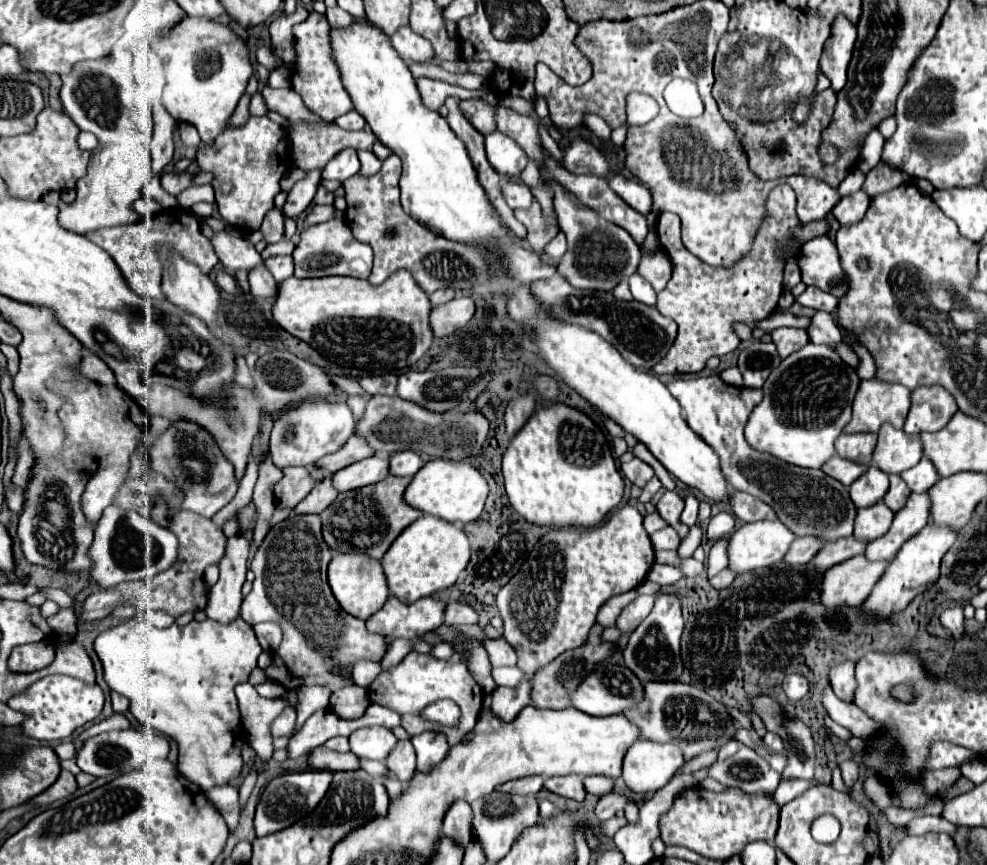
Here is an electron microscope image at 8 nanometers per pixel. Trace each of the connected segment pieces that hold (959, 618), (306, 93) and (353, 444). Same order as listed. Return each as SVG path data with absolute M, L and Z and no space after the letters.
M960 608L944 610L944 612L940 614L940 620L942 620L942 624L952 632L954 640L958 640L958 632L966 632L964 626L962 626L962 622L964 622L964 614L962 614Z
M314 10L308 14L308 18L304 22L300 22L292 28L296 60L290 68L290 82L292 82L292 88L302 96L308 110L316 112L326 122L334 122L338 116L354 110L354 104L348 96L346 88L342 86L340 72L338 72L336 64L330 58L328 32L330 32L330 24L328 24L326 16L320 12L314 12Z
M352 436L344 444L342 450L338 450L338 452L328 454L326 458L322 458L318 462L318 466L322 466L326 472L334 474L334 472L338 472L338 470L342 470L342 468L346 468L346 466L350 466L354 462L360 462L364 458L370 458L370 456L374 456L374 450L366 444L366 440L362 440L360 436Z

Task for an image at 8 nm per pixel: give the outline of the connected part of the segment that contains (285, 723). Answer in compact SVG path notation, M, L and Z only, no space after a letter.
M292 708L284 710L274 722L272 722L272 736L286 736L294 730L294 722L296 722L296 712Z

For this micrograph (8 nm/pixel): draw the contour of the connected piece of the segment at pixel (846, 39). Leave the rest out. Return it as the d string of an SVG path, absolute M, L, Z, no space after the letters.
M838 16L832 34L824 44L820 72L830 80L832 90L842 90L847 82L848 64L856 42L856 28L844 16Z

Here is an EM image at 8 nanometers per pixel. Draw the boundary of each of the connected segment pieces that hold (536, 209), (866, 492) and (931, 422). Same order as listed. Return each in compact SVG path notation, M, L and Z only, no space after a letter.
M536 198L532 200L530 208L514 210L514 216L518 222L522 222L526 226L526 240L532 244L532 248L536 252L544 250L544 246L558 234L558 226L550 224L542 216L542 206L538 204Z
M870 466L858 480L850 484L850 498L856 504L856 508L872 506L884 498L888 492L888 474L884 474L880 468Z
M920 386L912 390L910 400L910 412L902 428L910 434L936 432L944 428L958 410L950 392L942 386Z

